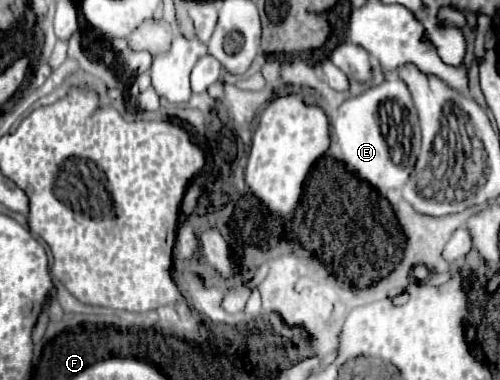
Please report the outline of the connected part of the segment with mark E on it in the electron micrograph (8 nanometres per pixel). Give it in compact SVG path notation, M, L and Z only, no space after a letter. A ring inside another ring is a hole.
M389 79L389 81L383 81L381 85L375 85L375 87L369 87L367 91L355 95L355 97L349 97L337 111L337 119L331 123L331 137L333 141L339 145L341 153L343 153L343 159L345 163L365 181L369 181L375 189L401 189L407 179L409 179L409 173L413 169L413 161L415 157L419 155L419 147L421 147L421 131L419 131L419 119L417 119L417 111L415 111L415 105L411 101L411 93L407 89L407 85L401 81L401 79ZM385 99L395 99L397 103L401 103L401 107L407 109L407 119L411 123L411 129L413 129L413 149L411 149L411 159L407 165L397 165L393 163L391 155L389 155L389 145L379 129L379 103L385 101Z

